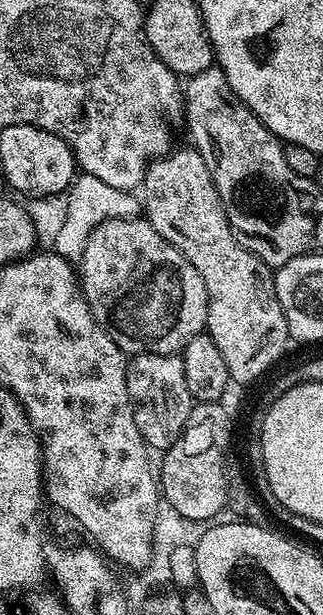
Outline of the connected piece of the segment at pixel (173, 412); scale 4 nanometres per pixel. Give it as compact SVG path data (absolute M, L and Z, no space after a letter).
M137 354L127 363L127 387L137 420L137 432L152 451L166 452L181 436L193 399L185 384L185 364L179 354Z

